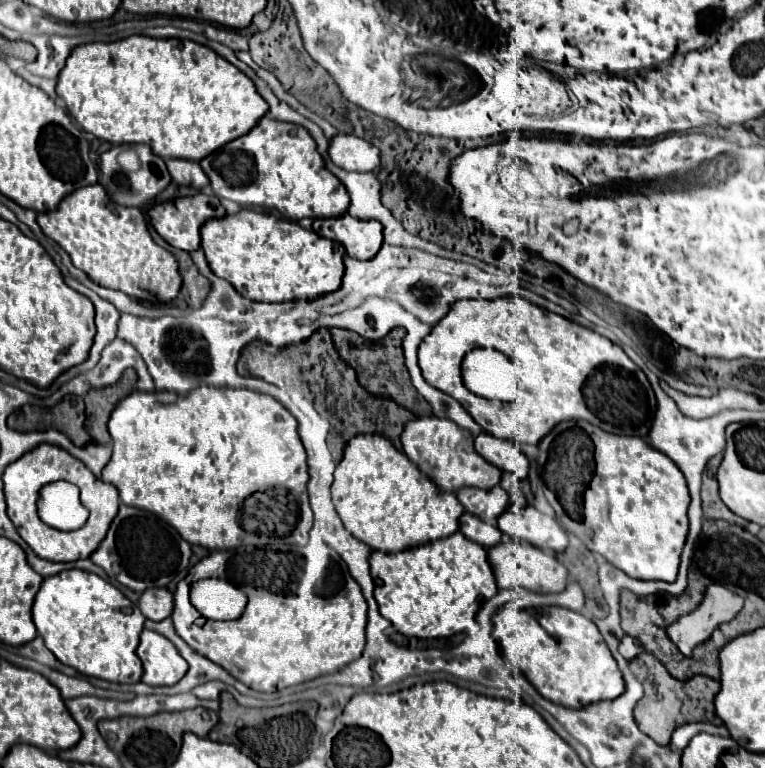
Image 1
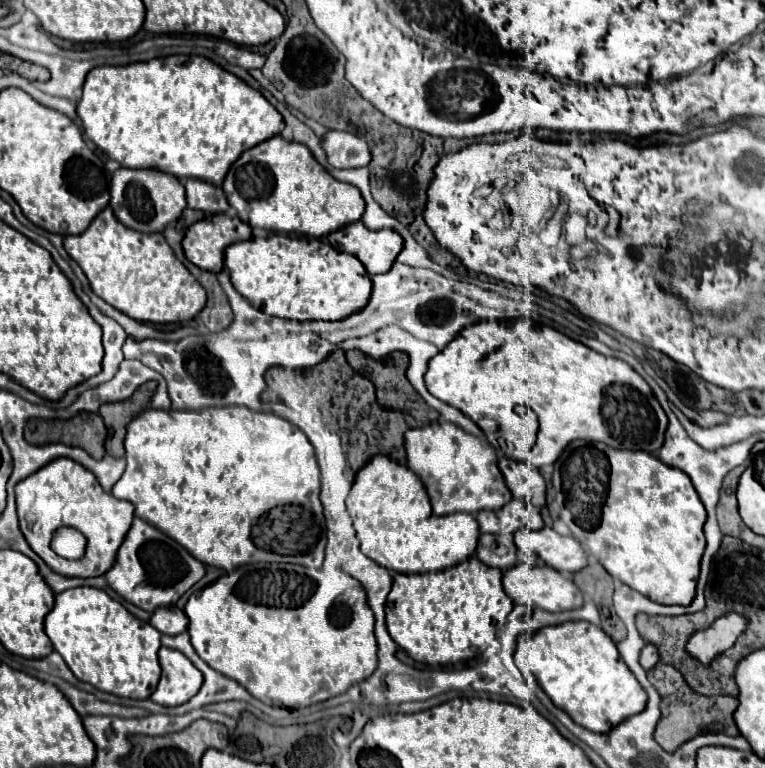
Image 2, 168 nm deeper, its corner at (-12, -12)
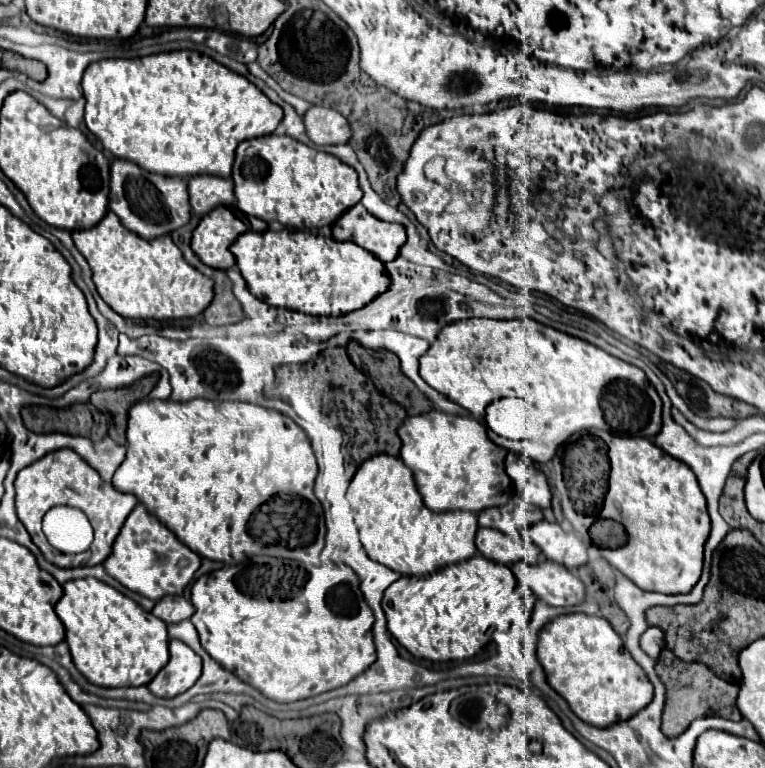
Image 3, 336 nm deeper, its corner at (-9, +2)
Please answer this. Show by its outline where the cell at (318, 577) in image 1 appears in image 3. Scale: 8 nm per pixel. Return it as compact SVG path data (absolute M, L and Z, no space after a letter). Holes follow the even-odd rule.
M330 562L330 564L320 564L320 566L308 564L308 570L304 570L304 574L308 574L308 578L304 578L302 586L292 594L292 598L284 598L284 600L268 598L268 596L260 596L260 594L246 594L246 592L242 592L242 594L192 594L192 604L196 608L196 612L192 616L192 624L198 630L198 636L200 636L204 650L222 668L236 674L240 680L254 686L256 690L260 690L266 698L270 698L274 702L296 702L296 700L304 700L304 698L328 692L332 688L340 688L340 686L348 684L350 680L354 680L356 676L360 676L362 672L366 672L370 668L370 664L376 660L376 648L374 648L374 640L372 640L374 614L360 592L360 580L356 578L356 572L346 564L332 564Z

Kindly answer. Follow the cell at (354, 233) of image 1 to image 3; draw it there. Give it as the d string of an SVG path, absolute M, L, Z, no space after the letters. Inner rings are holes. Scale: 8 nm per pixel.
M362 204L352 206L336 220L336 224L332 226L332 236L336 240L350 240L366 248L382 262L394 260L400 252L400 246L404 246L406 242L404 226L374 218Z

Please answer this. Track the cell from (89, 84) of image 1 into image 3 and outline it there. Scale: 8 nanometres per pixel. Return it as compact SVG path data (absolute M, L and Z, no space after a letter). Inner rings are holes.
M176 50L132 60L100 60L86 68L82 88L86 96L84 122L108 152L148 172L180 178L200 174L230 178L238 144L272 134L282 120L280 106L270 102L250 80L196 50Z

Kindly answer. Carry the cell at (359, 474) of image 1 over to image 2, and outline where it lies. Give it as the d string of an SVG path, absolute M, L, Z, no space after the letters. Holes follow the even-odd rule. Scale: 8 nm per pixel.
M373 456L357 472L347 496L347 510L353 518L361 552L399 574L421 574L455 566L473 556L479 538L479 524L473 514L431 514L429 496L419 476L389 456Z

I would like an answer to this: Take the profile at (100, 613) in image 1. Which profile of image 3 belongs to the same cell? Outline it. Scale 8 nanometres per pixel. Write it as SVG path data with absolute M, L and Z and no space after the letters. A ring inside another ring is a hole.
M96 578L66 582L56 614L66 628L66 642L76 668L92 684L106 688L146 686L168 664L166 622Z

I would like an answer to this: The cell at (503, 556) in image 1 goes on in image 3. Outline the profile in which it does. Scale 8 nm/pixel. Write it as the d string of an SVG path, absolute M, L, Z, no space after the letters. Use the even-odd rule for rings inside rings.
M542 560L536 566L518 562L512 572L520 586L528 586L532 594L550 606L576 606L586 596L586 586L568 568Z

